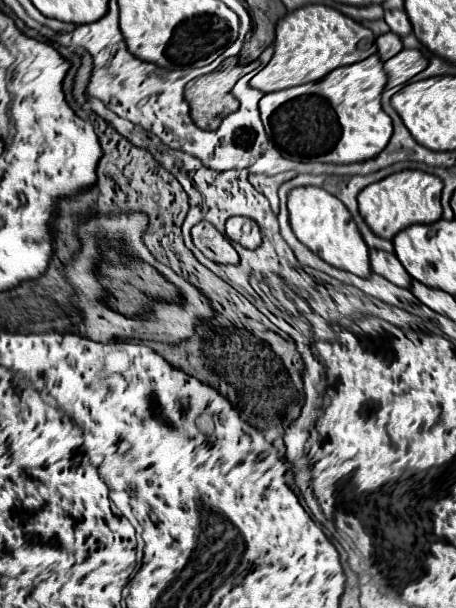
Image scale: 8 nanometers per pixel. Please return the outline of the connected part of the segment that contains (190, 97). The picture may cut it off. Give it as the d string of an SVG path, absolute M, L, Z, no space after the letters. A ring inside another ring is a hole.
M234 64L190 80L184 88L184 98L194 124L202 130L214 130L224 116L236 112L238 100L230 94L232 86L252 70L256 70L254 64Z

